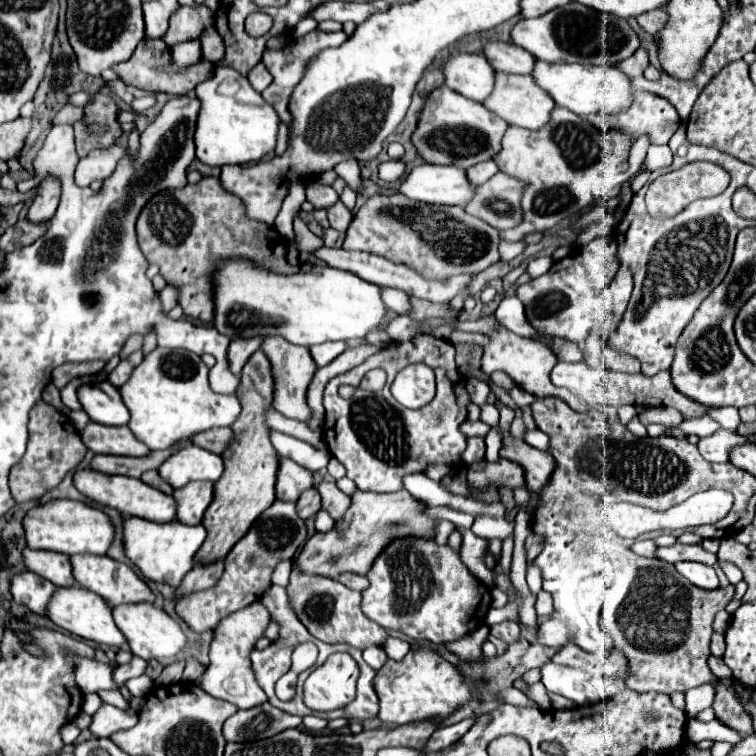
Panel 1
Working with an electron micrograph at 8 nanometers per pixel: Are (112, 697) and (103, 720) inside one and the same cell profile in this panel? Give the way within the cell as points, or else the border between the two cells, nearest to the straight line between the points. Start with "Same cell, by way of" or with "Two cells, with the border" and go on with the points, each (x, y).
Two cells, with the border (105, 704), (115, 705), (123, 710), (128, 710), (129, 708)

